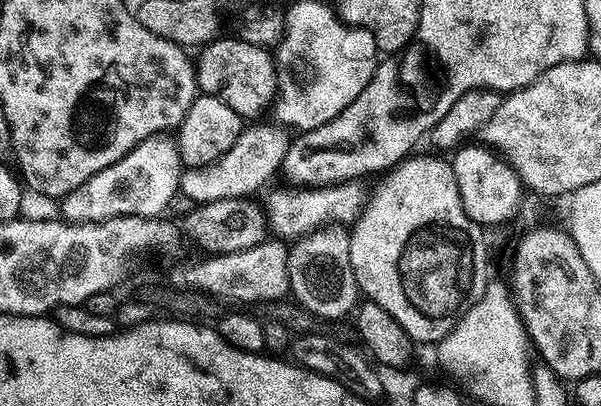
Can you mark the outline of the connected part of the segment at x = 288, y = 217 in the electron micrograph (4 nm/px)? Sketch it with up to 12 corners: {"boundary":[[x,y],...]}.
{"boundary":[[357,182],[285,185],[264,214],[296,241],[353,224],[368,197]]}

